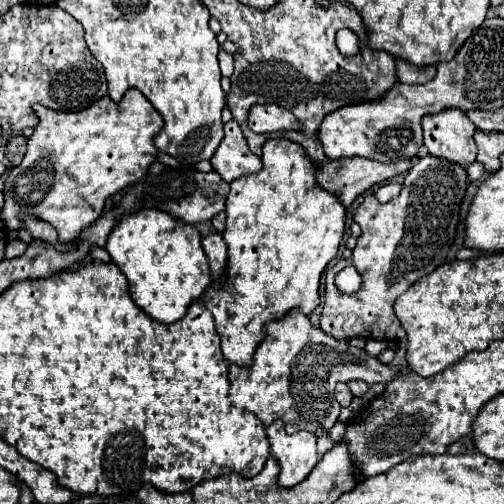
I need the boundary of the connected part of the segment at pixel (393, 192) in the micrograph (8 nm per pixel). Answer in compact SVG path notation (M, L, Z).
M390 182L390 184L384 184L384 186L380 186L378 190L376 190L376 198L378 198L378 202L390 202L392 198L396 198L398 194L400 194L400 190L402 190L402 184L398 184L398 182Z

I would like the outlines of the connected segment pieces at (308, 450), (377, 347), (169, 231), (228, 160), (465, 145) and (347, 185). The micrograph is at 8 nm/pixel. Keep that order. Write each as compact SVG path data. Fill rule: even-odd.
M276 420L266 428L270 448L280 464L278 482L290 488L302 482L312 468L318 464L320 454L316 454L316 434L308 430L298 430L294 434L284 432L284 422Z
M368 339L364 347L364 350L366 350L366 352L368 352L370 356L377 357L387 348L388 348L388 342L385 340Z
M146 208L130 216L122 216L112 228L106 250L120 266L130 282L130 294L144 312L162 322L172 324L186 314L192 300L200 298L210 286L208 258L200 248L200 232L192 224L172 220L168 212Z
M236 120L224 124L224 142L220 142L210 162L226 182L262 170L262 160L250 152Z
M444 108L444 112L428 114L422 120L422 128L428 154L446 158L464 168L476 160L476 144L472 138L476 126L462 110Z
M340 158L330 160L318 170L318 184L330 192L340 194L342 204L348 208L370 186L406 174L412 168L412 160L394 160L392 164L380 164L368 158Z

